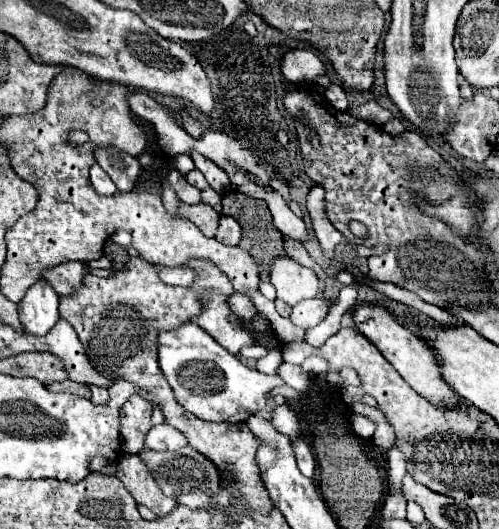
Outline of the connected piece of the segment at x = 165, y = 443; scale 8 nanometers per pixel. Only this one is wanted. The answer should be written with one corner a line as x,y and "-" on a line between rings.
160,424
160,426
152,426
152,430
146,436
144,446
152,448
152,450
178,450
184,448
188,442
184,438
182,432
174,430
174,426
170,424

